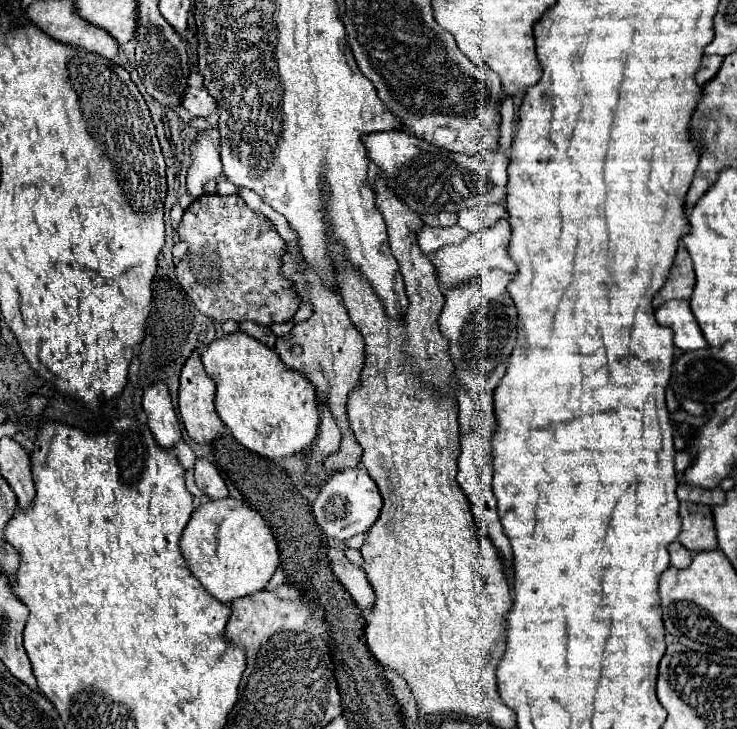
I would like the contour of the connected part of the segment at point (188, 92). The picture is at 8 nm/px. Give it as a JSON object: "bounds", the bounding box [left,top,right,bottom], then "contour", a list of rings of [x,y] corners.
{"bounds":[181,89,217,117],"contour":[[[185,89],[185,99],[181,99],[181,107],[189,111],[193,117],[215,117],[217,115],[217,103],[207,93],[207,89]]]}

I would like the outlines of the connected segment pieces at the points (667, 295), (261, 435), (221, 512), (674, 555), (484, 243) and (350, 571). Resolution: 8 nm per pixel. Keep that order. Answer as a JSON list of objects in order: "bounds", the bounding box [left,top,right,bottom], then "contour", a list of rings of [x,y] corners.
[{"bounds":[653,247,695,309],"contour":[[[679,247],[673,269],[669,273],[669,279],[667,279],[665,287],[655,295],[653,307],[657,309],[659,305],[663,305],[669,299],[691,299],[693,287],[695,287],[695,271],[691,265],[691,257],[685,247]]]},{"bounds":[201,331,319,457],"contour":[[[237,331],[215,339],[201,355],[217,385],[215,407],[233,437],[261,457],[289,457],[309,449],[319,431],[319,405],[313,383],[301,371],[285,367],[275,349]]]},{"bounds":[181,497,281,603],"contour":[[[231,497],[207,501],[193,511],[181,535],[181,551],[189,561],[191,573],[221,603],[265,589],[281,563],[269,525],[255,509]]]},{"bounds":[669,541,693,569],"contour":[[[673,541],[673,543],[669,545],[669,555],[671,555],[671,565],[677,567],[677,569],[689,567],[689,563],[691,563],[691,559],[693,559],[691,551],[685,549],[679,541]]]},{"bounds":[433,217,517,287],"contour":[[[501,217],[495,225],[485,227],[477,233],[471,233],[463,243],[449,245],[449,247],[443,247],[441,251],[437,251],[435,257],[433,257],[433,265],[437,267],[441,287],[455,287],[455,285],[459,285],[467,279],[473,279],[473,277],[487,273],[489,269],[503,269],[507,273],[517,273],[517,267],[507,253],[509,237],[511,237],[509,219]]]},{"bounds":[329,545,375,611],"contour":[[[335,545],[329,549],[329,559],[331,559],[331,565],[333,565],[333,571],[337,575],[337,579],[347,587],[347,591],[353,595],[353,599],[357,601],[357,605],[363,609],[363,611],[369,611],[369,607],[373,605],[375,601],[375,595],[373,595],[373,589],[365,577],[365,571],[361,567],[355,567],[349,563],[349,559],[345,557],[343,553],[345,545]]]}]

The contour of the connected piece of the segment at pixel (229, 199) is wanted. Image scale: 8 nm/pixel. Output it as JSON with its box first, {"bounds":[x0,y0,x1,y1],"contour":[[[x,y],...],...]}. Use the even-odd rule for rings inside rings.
{"bounds":[175,195,299,325],"contour":[[[201,195],[187,209],[177,229],[179,237],[189,245],[185,257],[175,267],[175,275],[183,291],[193,299],[195,307],[217,323],[225,321],[253,321],[259,325],[273,325],[289,321],[299,309],[299,299],[293,295],[291,281],[281,275],[281,251],[285,241],[279,237],[271,219],[255,213],[239,195]]]}

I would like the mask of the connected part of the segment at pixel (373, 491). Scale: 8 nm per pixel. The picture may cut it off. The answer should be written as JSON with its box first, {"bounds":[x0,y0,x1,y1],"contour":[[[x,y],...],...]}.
{"bounds":[313,467,383,541],"contour":[[[361,467],[343,469],[343,471],[333,473],[329,477],[329,481],[325,483],[325,487],[321,487],[319,497],[313,505],[313,515],[327,537],[345,541],[357,533],[365,533],[379,517],[381,505],[383,505],[383,501],[381,501],[379,489],[377,489],[375,481],[367,475],[365,469],[361,469]]]}

